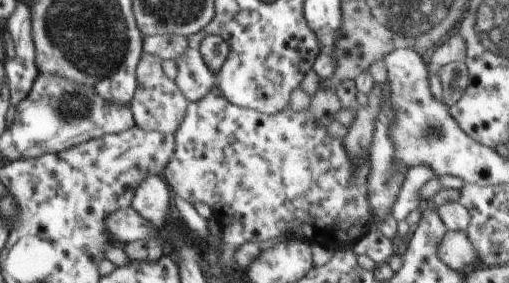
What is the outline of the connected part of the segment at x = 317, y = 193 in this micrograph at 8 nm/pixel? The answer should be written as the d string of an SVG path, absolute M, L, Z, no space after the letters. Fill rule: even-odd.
M214 89L202 100L189 103L187 117L174 135L177 144L175 156L163 177L174 196L180 196L193 205L205 202L213 208L214 218L224 234L219 262L222 267L234 264L234 252L246 242L296 240L339 251L354 246L371 228L395 240L394 217L388 216L381 221L373 219L375 211L371 210L367 193L367 174L371 173L369 156L349 157L342 139L333 138L324 125L317 125L308 109L291 112L287 106L275 115L267 115L238 106L230 102L220 89Z

